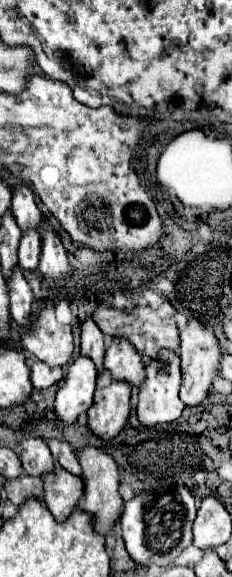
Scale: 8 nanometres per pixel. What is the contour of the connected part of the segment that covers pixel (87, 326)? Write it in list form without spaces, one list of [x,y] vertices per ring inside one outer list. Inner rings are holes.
[[[86,319],[82,323],[82,343],[80,343],[80,353],[90,355],[90,359],[98,365],[98,371],[104,369],[104,333],[94,325],[94,319]]]

